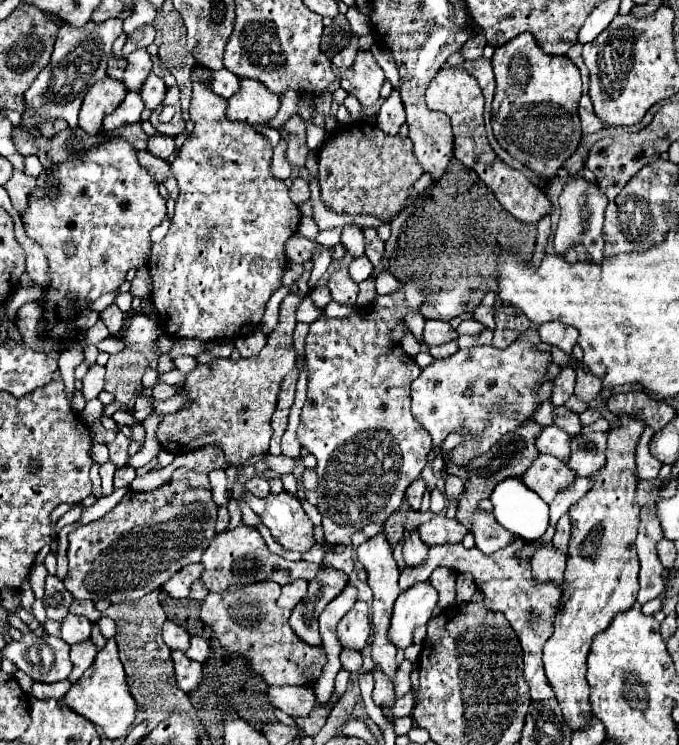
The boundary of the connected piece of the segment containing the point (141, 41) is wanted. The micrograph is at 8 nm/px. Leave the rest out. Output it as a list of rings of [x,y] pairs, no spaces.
[[[145,24],[145,26],[142,26],[141,28],[139,28],[139,30],[136,30],[135,32],[133,32],[133,34],[130,34],[128,36],[128,38],[130,39],[123,47],[123,53],[125,57],[127,57],[130,53],[138,48],[146,48],[147,46],[152,44],[154,42],[155,35],[155,29],[151,24]]]

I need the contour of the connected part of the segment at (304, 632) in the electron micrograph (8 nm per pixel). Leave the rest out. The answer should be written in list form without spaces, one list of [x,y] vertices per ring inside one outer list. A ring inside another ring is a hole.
[[[323,564],[323,572],[315,580],[309,582],[307,596],[295,606],[289,626],[301,638],[305,644],[311,644],[313,648],[321,648],[321,636],[317,628],[317,618],[323,612],[325,604],[329,604],[347,584],[347,576],[339,570],[333,570]]]

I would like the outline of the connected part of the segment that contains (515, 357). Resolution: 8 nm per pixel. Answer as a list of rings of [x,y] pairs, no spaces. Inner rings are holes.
[[[515,340],[503,350],[495,346],[459,348],[453,356],[433,360],[423,368],[411,384],[411,412],[433,436],[433,448],[441,450],[443,440],[451,432],[469,432],[469,438],[463,440],[461,446],[443,454],[445,464],[453,460],[457,466],[465,466],[475,454],[487,452],[503,434],[533,420],[533,412],[539,408],[535,392],[543,384],[543,374],[549,364],[551,354],[539,352],[537,346],[527,340]]]

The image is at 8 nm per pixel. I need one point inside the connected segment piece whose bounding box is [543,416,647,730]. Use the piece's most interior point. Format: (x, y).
(600, 580)

